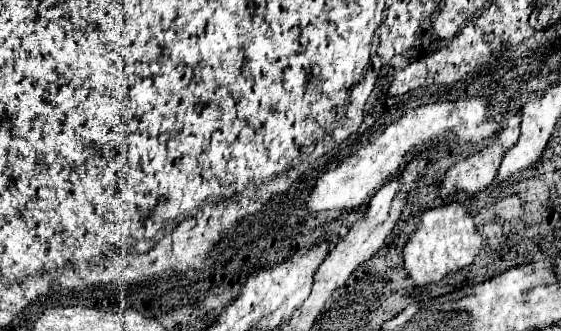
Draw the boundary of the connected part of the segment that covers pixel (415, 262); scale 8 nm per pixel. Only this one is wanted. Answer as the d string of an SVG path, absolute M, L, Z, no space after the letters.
M453 202L425 212L421 226L405 244L403 264L405 272L417 286L427 286L427 284L437 284L449 272L457 272L465 266L471 266L479 250L481 250L481 236L475 228L473 218L465 212L461 204Z

